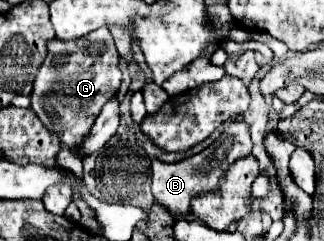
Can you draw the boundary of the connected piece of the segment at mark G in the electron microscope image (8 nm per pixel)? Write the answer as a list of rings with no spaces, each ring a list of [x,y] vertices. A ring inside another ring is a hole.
[[[107,28],[93,30],[75,40],[51,38],[47,42],[47,58],[39,66],[33,82],[31,108],[41,122],[61,138],[61,144],[77,150],[79,142],[89,134],[101,106],[117,94],[119,84],[119,54]]]

